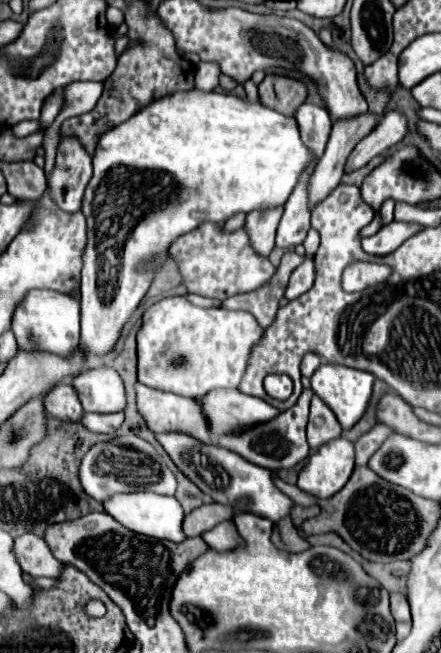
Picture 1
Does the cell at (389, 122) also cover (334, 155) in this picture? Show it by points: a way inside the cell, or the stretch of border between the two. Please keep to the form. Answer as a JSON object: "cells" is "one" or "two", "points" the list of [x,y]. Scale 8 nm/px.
{"cells":"two","points":[[345,173],[346,161],[350,153],[368,133],[372,132],[372,129],[378,124],[379,116]]}

